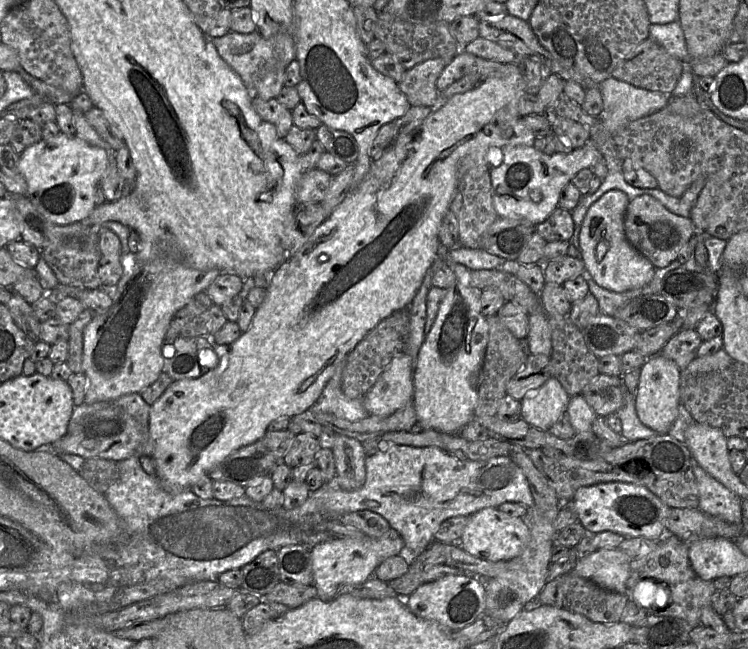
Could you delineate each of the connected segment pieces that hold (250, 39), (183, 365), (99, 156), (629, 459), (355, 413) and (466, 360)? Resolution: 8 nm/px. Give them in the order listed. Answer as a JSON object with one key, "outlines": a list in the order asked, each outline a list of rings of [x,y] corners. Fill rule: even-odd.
{"outlines":[[[[231,30],[222,37],[211,38],[220,57],[240,76],[249,91],[253,92],[257,82],[268,71],[286,68],[296,59],[295,40],[289,34],[278,33],[264,38],[258,31],[243,34]]],[[[206,336],[182,338],[178,337],[173,341],[165,341],[162,347],[162,354],[165,359],[163,370],[174,381],[190,378],[198,378],[209,369],[200,366],[198,354],[202,349],[213,349],[216,344],[211,344]]],[[[60,132],[27,147],[20,154],[18,168],[27,183],[26,196],[34,207],[50,222],[68,225],[85,220],[96,207],[95,190],[108,164],[106,150]]],[[[668,433],[633,442],[625,441],[595,459],[579,459],[565,454],[559,458],[550,458],[537,448],[527,450],[527,454],[562,503],[571,500],[580,487],[625,482],[647,488],[669,508],[699,507],[698,486],[690,463],[691,453],[685,443]]],[[[345,361],[340,363],[334,375],[325,385],[316,403],[310,408],[320,412],[333,414],[349,421],[359,421],[369,416],[363,406],[363,397],[348,398],[341,389],[342,370]]],[[[456,281],[446,291],[416,358],[413,404],[417,425],[422,430],[458,434],[474,419],[478,378],[488,341],[488,324],[481,313],[480,289]]]]}

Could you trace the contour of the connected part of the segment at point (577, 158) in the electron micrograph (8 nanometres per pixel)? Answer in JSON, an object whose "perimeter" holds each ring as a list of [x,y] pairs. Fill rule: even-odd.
{"perimeter":[[[592,140],[570,153],[544,154],[534,146],[505,146],[502,148],[503,161],[499,166],[490,165],[493,206],[499,217],[522,218],[538,225],[545,221],[558,207],[560,192],[563,187],[582,169],[591,168],[602,156]]]}

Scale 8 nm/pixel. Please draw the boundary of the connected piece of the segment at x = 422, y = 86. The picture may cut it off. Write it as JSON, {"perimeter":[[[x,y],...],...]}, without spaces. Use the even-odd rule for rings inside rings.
{"perimeter":[[[435,58],[406,70],[398,86],[411,106],[431,107],[437,102],[440,92],[436,81],[448,64],[444,58]]]}

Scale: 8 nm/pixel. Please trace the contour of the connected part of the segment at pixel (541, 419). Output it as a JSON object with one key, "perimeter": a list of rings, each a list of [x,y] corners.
{"perimeter":[[[550,377],[521,401],[521,418],[542,431],[547,431],[566,413],[571,397],[560,382]]]}

